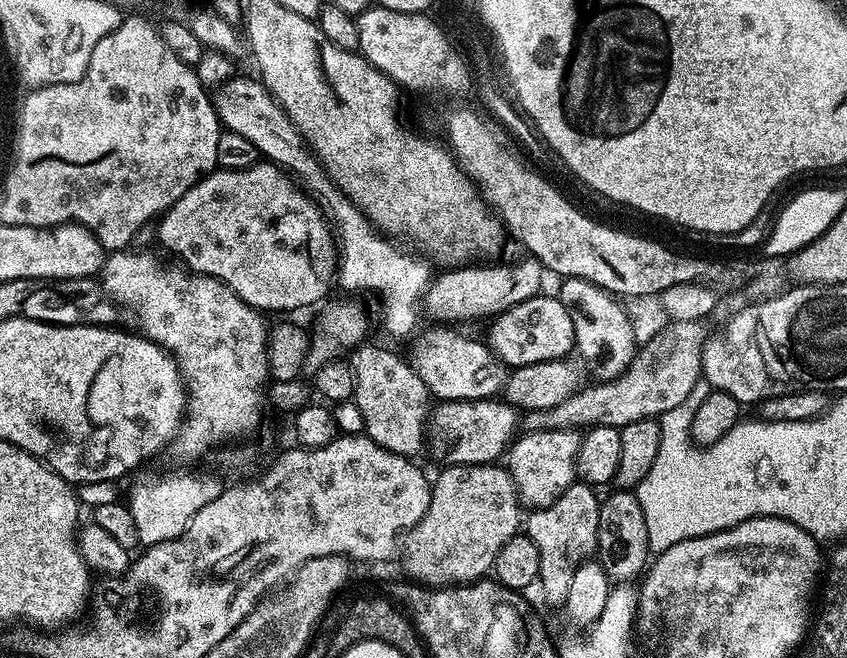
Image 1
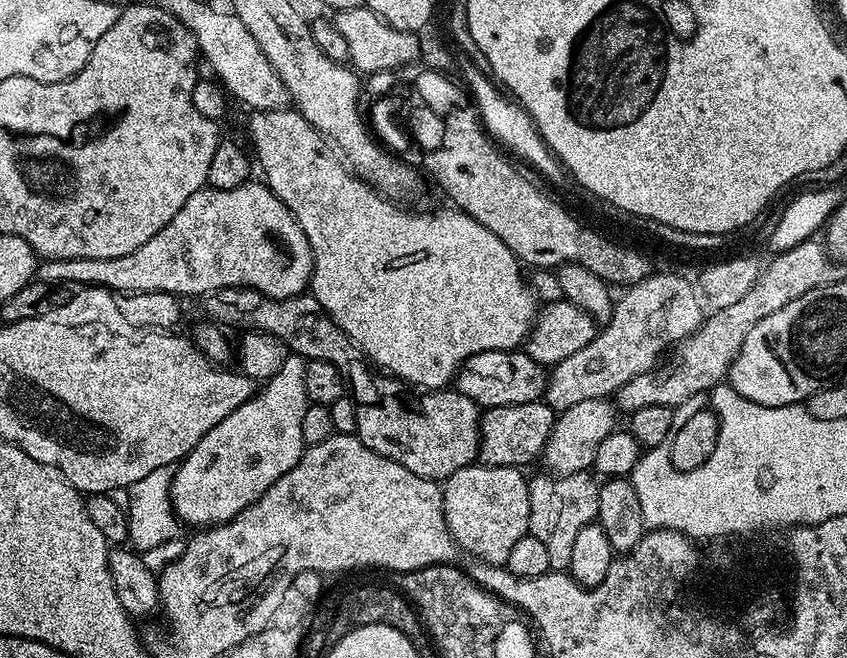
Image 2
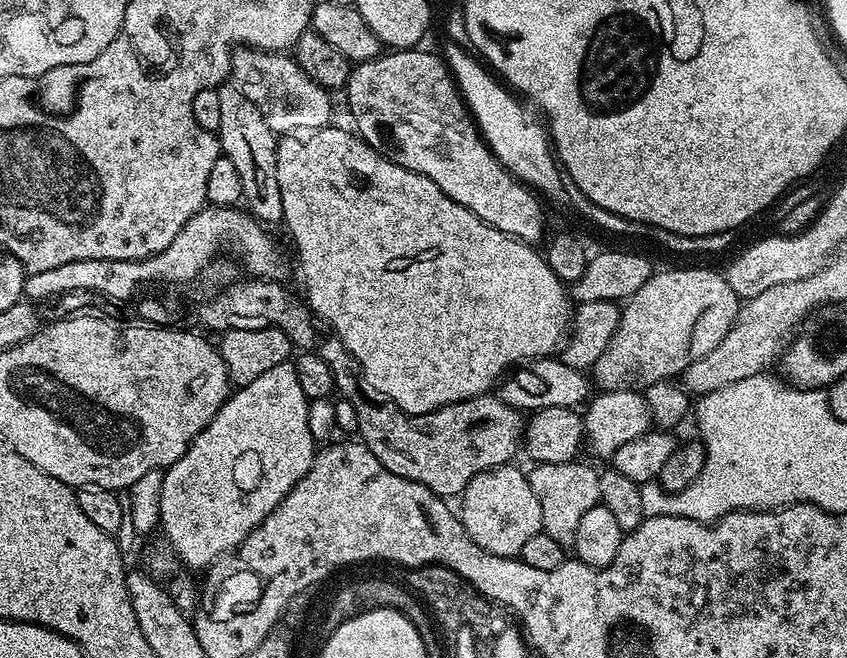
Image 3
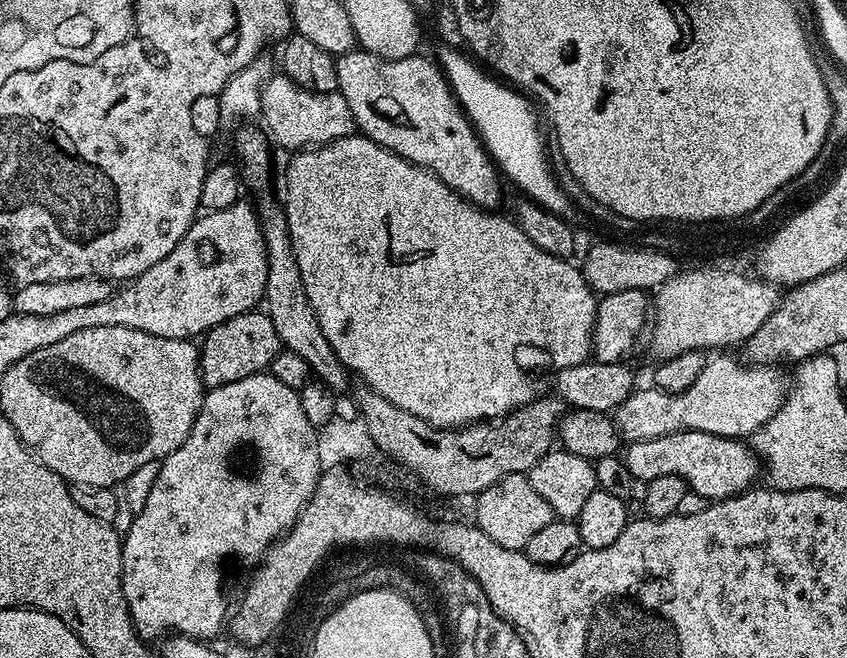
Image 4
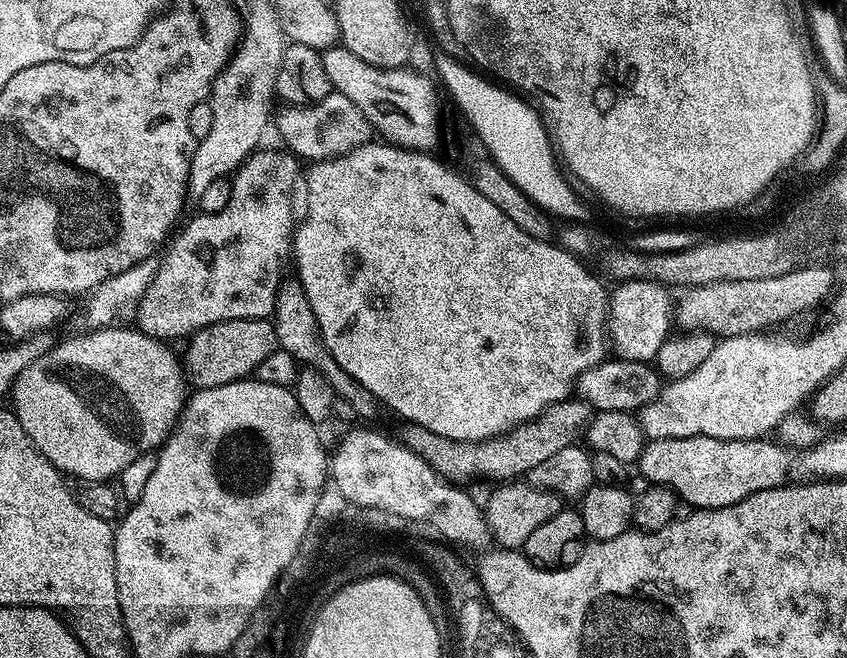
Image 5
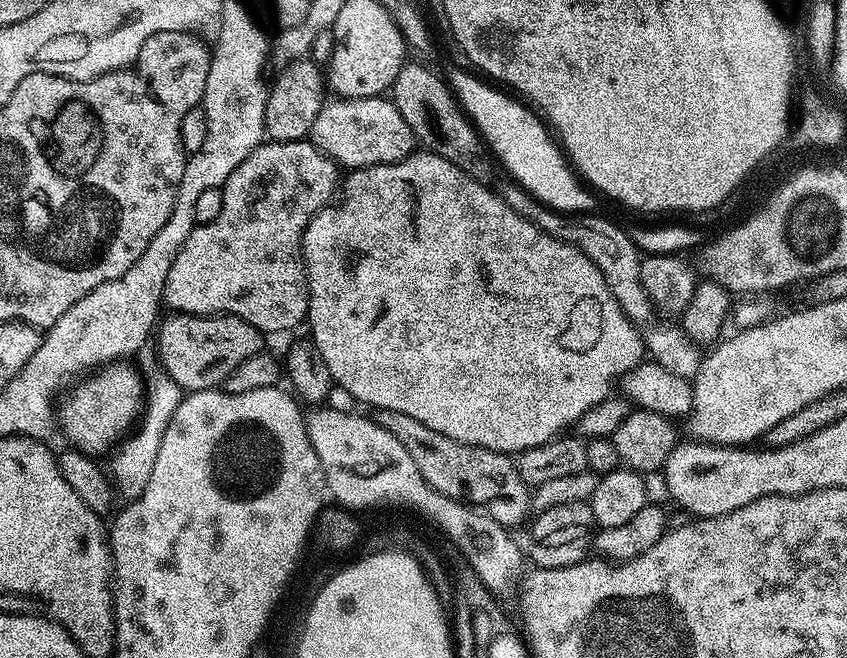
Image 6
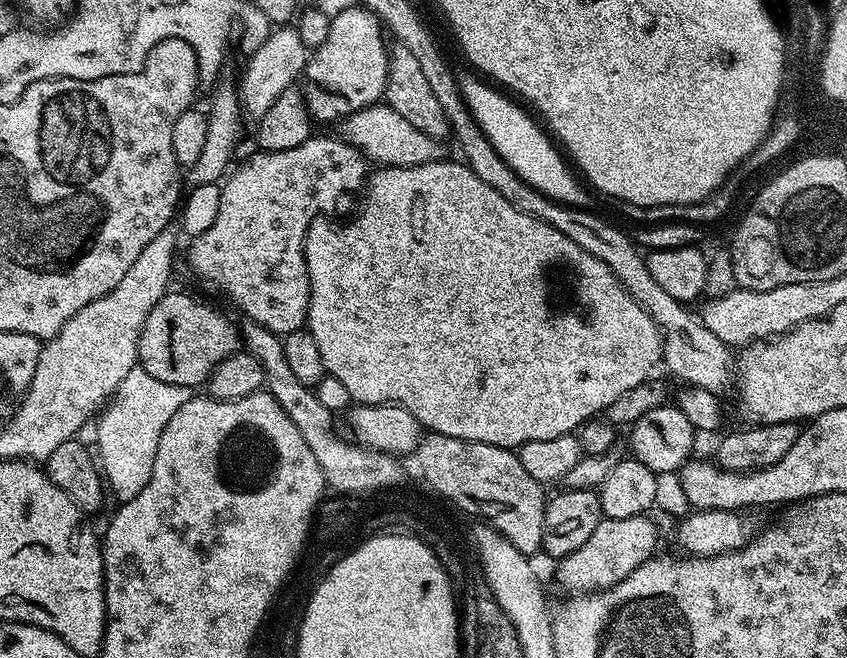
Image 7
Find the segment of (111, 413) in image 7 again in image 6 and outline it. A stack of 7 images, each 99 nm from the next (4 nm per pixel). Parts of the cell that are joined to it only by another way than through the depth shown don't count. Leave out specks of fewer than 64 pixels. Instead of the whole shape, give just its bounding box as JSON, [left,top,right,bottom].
[110,342,182,501]

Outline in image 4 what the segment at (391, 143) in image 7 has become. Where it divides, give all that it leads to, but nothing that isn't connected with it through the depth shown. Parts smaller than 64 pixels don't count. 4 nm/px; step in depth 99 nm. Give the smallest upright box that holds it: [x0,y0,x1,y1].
[260,74,357,150]

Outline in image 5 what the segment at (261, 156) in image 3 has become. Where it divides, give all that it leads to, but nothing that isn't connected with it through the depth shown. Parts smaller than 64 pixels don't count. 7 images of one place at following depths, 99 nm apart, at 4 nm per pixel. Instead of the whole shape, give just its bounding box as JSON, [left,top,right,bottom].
[274,282,386,422]

